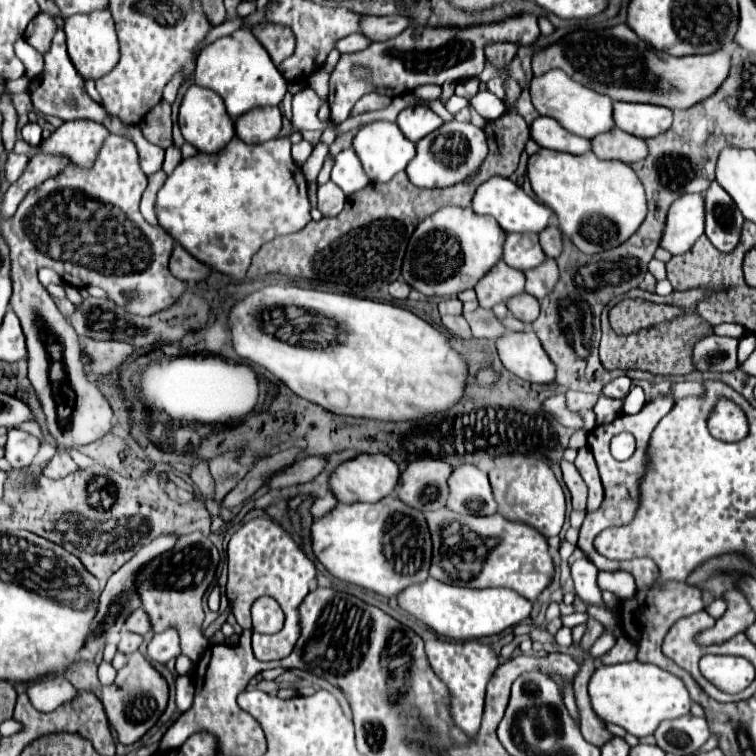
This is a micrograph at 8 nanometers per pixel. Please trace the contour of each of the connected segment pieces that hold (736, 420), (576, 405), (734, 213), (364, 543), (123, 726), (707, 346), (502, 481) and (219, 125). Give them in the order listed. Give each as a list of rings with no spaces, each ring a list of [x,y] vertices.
[[[720,399],[707,423],[709,432],[722,441],[740,441],[748,435],[746,415],[738,405],[728,399]]]
[[[568,391],[566,393],[568,399],[568,407],[574,411],[584,411],[584,409],[592,409],[598,401],[598,395],[592,393],[578,393],[578,391]]]
[[[712,181],[710,187],[704,191],[704,209],[706,209],[706,237],[716,245],[720,251],[728,253],[740,241],[740,231],[744,217],[736,203],[732,201],[726,191]]]
[[[388,495],[376,503],[336,505],[310,527],[312,551],[326,571],[346,583],[364,587],[378,595],[394,597],[404,587],[428,577],[432,541],[424,515]]]
[[[140,651],[132,653],[128,665],[118,671],[114,685],[102,687],[102,705],[110,725],[118,733],[120,743],[138,741],[148,729],[154,727],[158,717],[164,713],[168,705],[168,683],[166,679],[142,657]]]
[[[708,335],[708,339],[696,341],[692,349],[692,365],[696,371],[710,371],[710,373],[724,373],[734,371],[738,367],[736,359],[738,339]]]
[[[500,455],[494,459],[494,467],[490,469],[488,477],[494,501],[498,503],[498,513],[502,517],[526,523],[540,531],[544,537],[554,537],[560,533],[566,511],[564,491],[544,461],[526,455]]]
[[[192,83],[188,87],[188,91],[182,99],[178,123],[180,123],[180,131],[182,131],[184,139],[202,153],[216,153],[234,137],[234,121],[230,119],[220,95],[216,95],[210,89],[204,89],[196,83]]]

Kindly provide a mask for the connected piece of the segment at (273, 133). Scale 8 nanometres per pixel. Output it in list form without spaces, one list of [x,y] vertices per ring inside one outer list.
[[[254,107],[236,119],[236,135],[244,143],[264,143],[278,137],[282,113],[278,107]]]

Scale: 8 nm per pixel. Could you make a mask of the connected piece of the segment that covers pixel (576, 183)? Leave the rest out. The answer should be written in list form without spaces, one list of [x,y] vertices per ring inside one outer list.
[[[538,149],[528,159],[526,173],[536,197],[556,213],[560,231],[588,255],[624,243],[648,213],[644,187],[632,167],[622,161],[602,161],[592,151],[588,155],[570,155]]]

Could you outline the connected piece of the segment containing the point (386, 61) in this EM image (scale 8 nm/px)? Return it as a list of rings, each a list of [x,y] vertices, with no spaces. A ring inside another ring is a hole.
[[[532,13],[514,15],[498,23],[486,25],[470,25],[470,27],[408,27],[394,39],[372,43],[368,49],[360,53],[344,53],[332,71],[330,77],[330,119],[332,121],[346,121],[354,103],[364,97],[366,93],[384,93],[388,97],[398,97],[404,93],[414,91],[420,85],[444,85],[452,79],[468,79],[478,77],[484,69],[484,45],[492,41],[512,41],[518,45],[528,45],[540,35],[538,21]],[[360,65],[366,67],[372,77],[354,77],[352,69]]]

